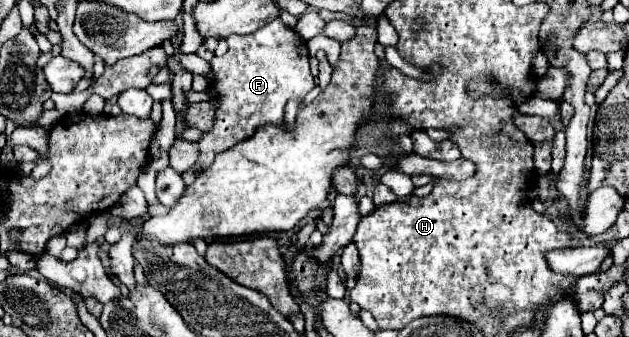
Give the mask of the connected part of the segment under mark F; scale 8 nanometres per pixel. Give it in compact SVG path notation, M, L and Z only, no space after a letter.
M280 18L250 36L232 34L226 42L228 52L210 60L210 68L216 74L216 80L210 86L216 94L218 114L212 132L206 132L198 142L200 158L196 166L202 168L208 168L216 154L254 136L254 132L266 122L282 122L286 102L290 98L304 98L316 86L316 78L310 74L308 66L310 54L306 42Z

